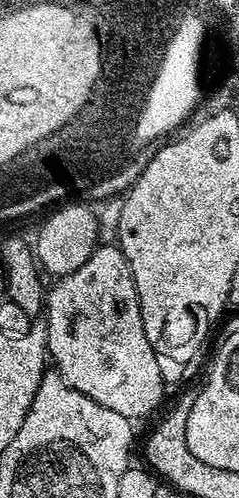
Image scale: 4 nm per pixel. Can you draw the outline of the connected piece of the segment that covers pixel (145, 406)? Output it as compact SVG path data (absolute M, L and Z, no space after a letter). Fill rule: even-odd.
M104 245L98 246L91 253L91 257L87 261L83 261L83 265L79 265L79 269L75 269L74 271L71 272L70 275L60 276L60 278L58 278L56 282L54 282L57 284L55 284L53 288L51 287L48 288L47 294L44 296L44 304L43 304L43 318L45 317L45 339L43 338L43 343L44 343L44 346L47 348L47 355L48 355L48 358L51 360L51 363L52 363L51 358L53 358L53 363L55 366L57 366L57 367L54 367L56 374L61 376L61 380L64 381L68 387L70 387L71 389L75 389L76 391L78 391L83 395L86 395L91 399L91 401L98 403L99 405L106 407L107 409L111 409L115 413L123 416L125 419L128 419L130 421L138 421L137 419L143 418L144 415L151 414L152 411L155 410L156 407L160 405L161 398L163 398L165 395L165 387L167 387L167 380L165 380L165 378L163 378L163 376L160 375L159 361L157 360L158 354L157 352L151 349L151 341L147 341L147 333L143 333L143 317L141 316L141 310L139 309L139 297L135 293L135 281L131 277L131 269L127 265L127 261L125 260L125 255L124 253L121 252L120 246L117 246L117 245L112 245L112 246L113 247L104 247Z

